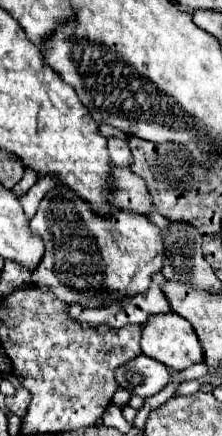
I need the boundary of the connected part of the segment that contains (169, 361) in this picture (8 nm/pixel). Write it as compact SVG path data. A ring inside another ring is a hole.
M174 312L148 318L142 330L142 352L170 370L184 370L204 360L192 324Z

